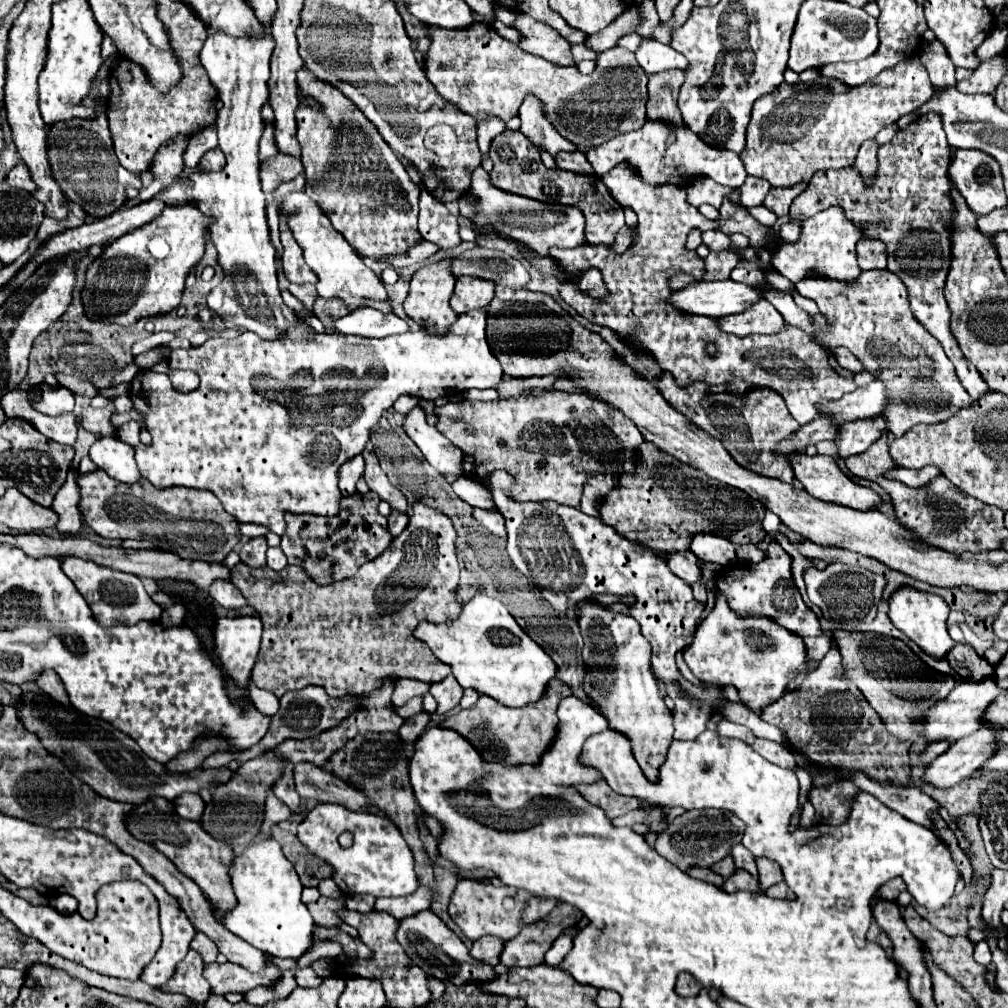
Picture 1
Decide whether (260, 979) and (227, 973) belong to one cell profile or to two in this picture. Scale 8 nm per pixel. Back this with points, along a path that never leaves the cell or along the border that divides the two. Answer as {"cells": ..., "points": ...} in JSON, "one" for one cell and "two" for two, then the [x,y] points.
{"cells":"one","points":[[244,977]]}

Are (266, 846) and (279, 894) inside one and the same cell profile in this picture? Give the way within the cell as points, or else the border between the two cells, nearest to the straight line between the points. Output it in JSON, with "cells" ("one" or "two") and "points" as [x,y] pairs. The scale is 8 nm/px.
{"cells":"one","points":[[269,871]]}

